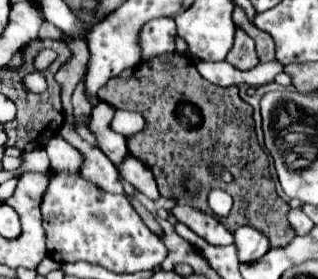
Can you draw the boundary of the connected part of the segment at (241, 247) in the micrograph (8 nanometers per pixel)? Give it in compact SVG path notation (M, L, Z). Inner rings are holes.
M249 226L239 228L233 234L233 244L237 246L237 258L239 262L255 262L269 250L267 238L259 230L251 230Z

